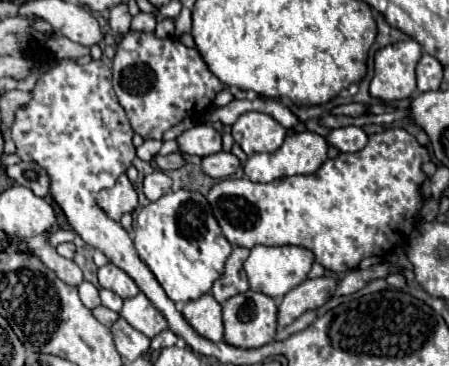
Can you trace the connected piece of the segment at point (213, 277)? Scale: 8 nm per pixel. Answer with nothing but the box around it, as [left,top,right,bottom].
[135,191,233,301]

